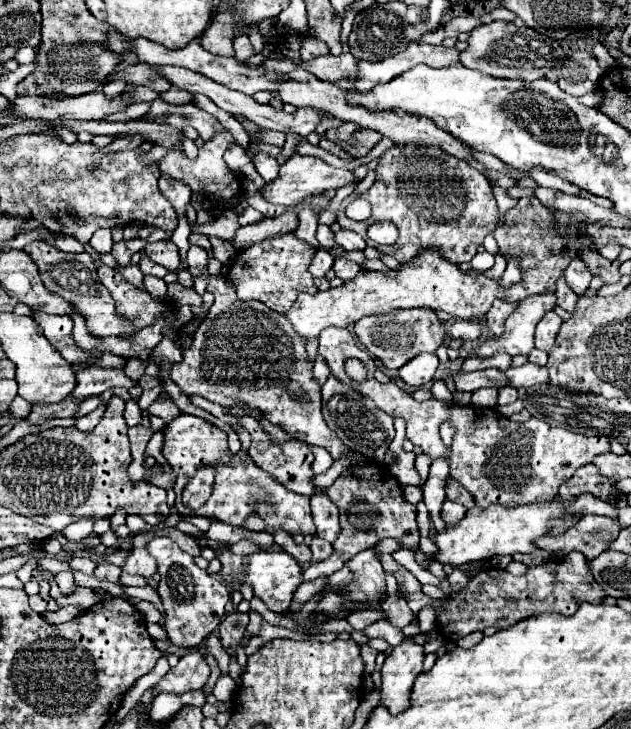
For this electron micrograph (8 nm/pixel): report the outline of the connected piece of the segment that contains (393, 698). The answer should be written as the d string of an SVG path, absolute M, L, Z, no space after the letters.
M405 637L403 643L397 645L385 659L381 669L381 701L391 713L401 713L407 709L413 681L423 671L423 659L423 645L413 643L411 637Z

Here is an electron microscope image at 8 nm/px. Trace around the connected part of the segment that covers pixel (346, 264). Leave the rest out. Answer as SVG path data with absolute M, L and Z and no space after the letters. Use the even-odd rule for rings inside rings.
M337 259L335 265L333 265L333 269L335 269L335 275L341 277L343 281L353 279L361 271L361 267L355 261L349 261L349 259Z

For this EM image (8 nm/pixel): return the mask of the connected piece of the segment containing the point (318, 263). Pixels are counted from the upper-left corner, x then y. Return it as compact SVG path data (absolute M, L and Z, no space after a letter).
M319 249L317 253L315 253L315 259L311 261L311 265L309 265L309 273L313 275L313 277L323 277L329 269L331 269L331 265L333 265L333 255L329 253L329 251L325 251L325 249Z

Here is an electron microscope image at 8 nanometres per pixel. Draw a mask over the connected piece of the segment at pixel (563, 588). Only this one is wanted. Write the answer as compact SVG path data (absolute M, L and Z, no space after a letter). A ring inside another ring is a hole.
M571 551L563 559L545 561L537 567L529 567L529 571L521 577L515 577L503 569L477 573L469 581L465 591L455 591L447 597L447 601L443 601L443 607L437 609L437 625L445 637L451 637L451 641L459 641L473 631L483 631L487 627L507 629L523 619L543 613L573 615L581 603L599 605L605 597L607 593L593 579L585 555L579 551Z

